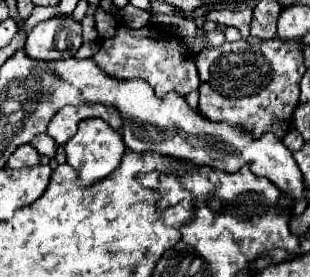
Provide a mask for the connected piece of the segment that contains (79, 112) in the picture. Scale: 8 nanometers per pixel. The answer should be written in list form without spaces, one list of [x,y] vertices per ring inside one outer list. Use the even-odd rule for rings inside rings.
[[[82,104],[82,106],[66,106],[66,108],[58,110],[52,116],[46,132],[58,144],[66,144],[76,134],[78,122],[86,120],[86,118],[102,118],[102,120],[110,122],[110,126],[114,126],[114,130],[120,130],[120,126],[122,126],[118,112],[114,108],[106,108],[102,104]]]

